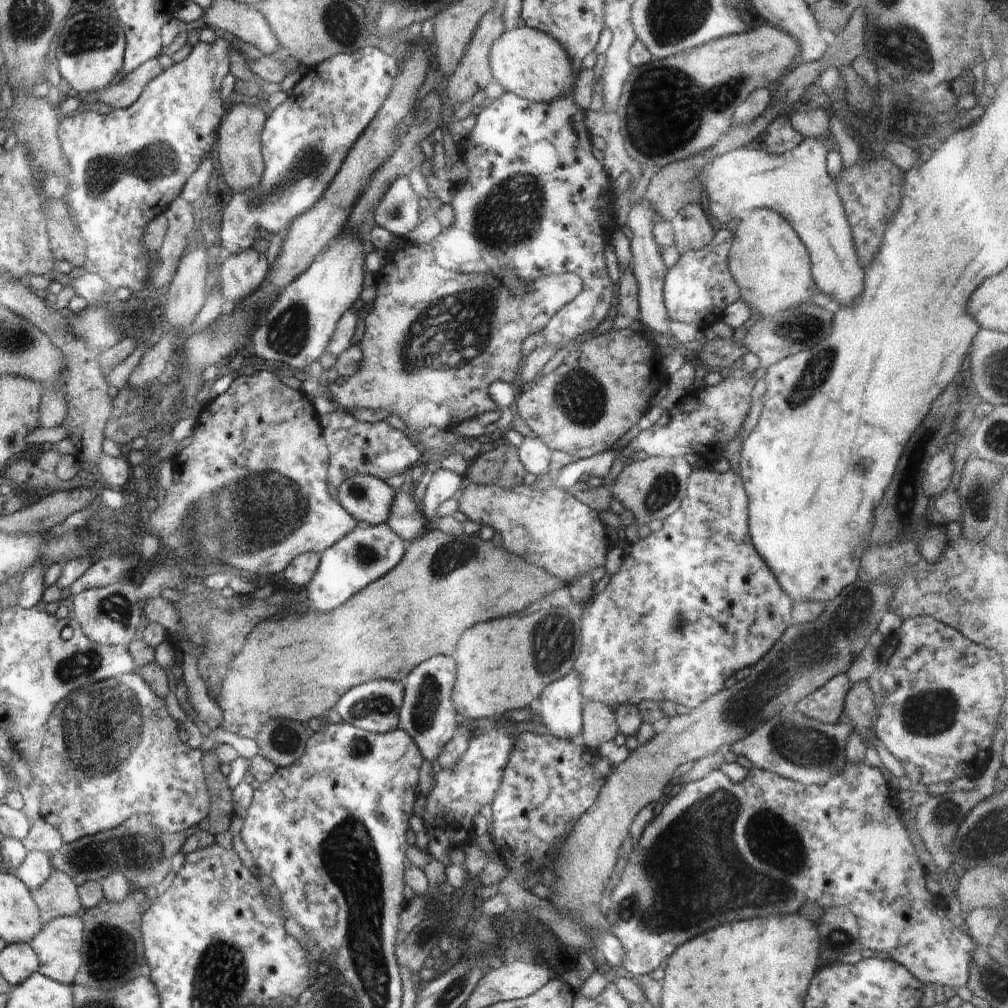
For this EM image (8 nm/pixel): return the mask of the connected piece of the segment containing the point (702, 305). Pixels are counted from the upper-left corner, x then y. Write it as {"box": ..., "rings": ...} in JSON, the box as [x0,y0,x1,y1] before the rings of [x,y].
{"box":[663,228,740,330],"rings":[[[720,228],[705,248],[680,255],[678,262],[668,268],[663,285],[663,298],[670,320],[698,326],[704,330],[710,324],[723,319],[725,309],[738,301],[740,290],[728,265],[732,236],[730,230]]]}

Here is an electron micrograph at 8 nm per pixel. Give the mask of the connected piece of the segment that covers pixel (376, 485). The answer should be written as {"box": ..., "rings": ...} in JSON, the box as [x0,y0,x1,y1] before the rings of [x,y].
{"box":[333,475,397,525],"rings":[[[355,475],[333,491],[337,502],[356,521],[382,525],[391,514],[397,490],[371,475]]]}

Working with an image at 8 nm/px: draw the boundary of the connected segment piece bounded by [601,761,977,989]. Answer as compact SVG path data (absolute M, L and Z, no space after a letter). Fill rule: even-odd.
M866 761L858 764L846 764L844 770L836 774L827 784L800 784L800 782L779 776L771 771L752 768L748 776L740 782L734 783L722 770L712 770L702 780L696 780L684 787L676 796L670 797L663 803L662 812L648 822L646 829L640 836L640 840L630 854L630 860L624 870L620 880L614 884L613 894L609 898L601 899L601 906L606 908L606 919L612 927L613 936L617 938L625 951L621 966L628 971L633 979L641 975L650 975L652 971L659 968L660 963L670 957L674 948L678 944L684 944L686 940L700 936L706 930L712 930L722 924L730 924L734 920L744 920L744 918L754 918L754 916L774 916L776 906L788 906L788 912L794 910L796 906L808 906L808 904L818 904L822 909L830 906L850 906L854 916L858 918L860 924L860 946L870 948L874 952L886 952L890 954L892 960L896 960L908 972L911 972L920 982L925 984L941 984L948 989L952 986L965 986L968 982L968 964L972 960L972 954L976 950L976 942L969 935L964 934L960 928L956 928L946 917L947 904L942 896L926 890L924 884L924 870L918 864L916 850L902 822L900 822L900 812L896 804L896 790L892 790L880 770L873 768Z

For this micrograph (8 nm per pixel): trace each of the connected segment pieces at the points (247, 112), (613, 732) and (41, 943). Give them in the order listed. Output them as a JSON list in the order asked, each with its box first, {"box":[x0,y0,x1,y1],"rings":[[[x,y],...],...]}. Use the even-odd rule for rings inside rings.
[{"box":[216,98,267,193],"rings":[[[234,98],[228,106],[230,106],[230,112],[224,116],[216,135],[218,162],[222,167],[220,173],[230,191],[233,193],[247,192],[248,189],[259,184],[265,170],[260,134],[264,124],[267,123],[267,115],[263,112],[262,106],[242,104],[239,98]]]},{"box":[579,701,620,751],"rings":[[[597,701],[584,702],[583,726],[579,742],[590,750],[598,751],[604,742],[620,734],[613,708]]]},{"box":[28,916,82,985],"rings":[[[78,916],[58,917],[54,921],[42,925],[41,931],[28,942],[39,959],[37,972],[58,983],[73,985],[80,964],[82,964],[80,962],[82,934],[82,920]]]}]

